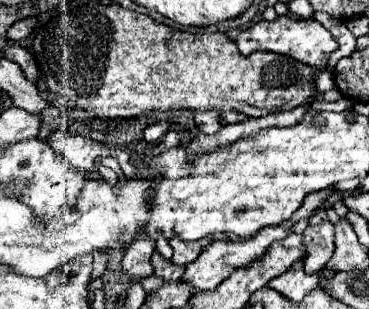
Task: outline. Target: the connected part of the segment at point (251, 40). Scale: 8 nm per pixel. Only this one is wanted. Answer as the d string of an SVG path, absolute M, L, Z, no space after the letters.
M280 16L274 22L266 22L260 20L258 24L254 24L252 28L244 30L238 34L236 44L240 48L240 52L244 56L258 52L258 50L268 50L268 52L276 52L276 54L286 54L292 56L298 62L310 64L323 70L316 79L316 87L320 93L325 93L335 87L334 76L331 72L325 71L328 56L338 50L338 42L334 40L334 36L316 20L298 20L298 18L290 18L290 16Z

